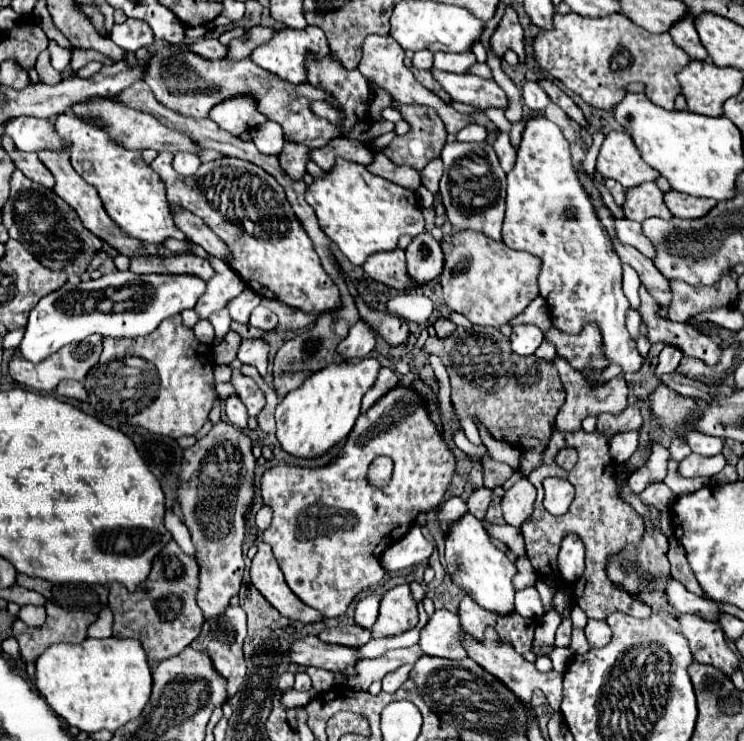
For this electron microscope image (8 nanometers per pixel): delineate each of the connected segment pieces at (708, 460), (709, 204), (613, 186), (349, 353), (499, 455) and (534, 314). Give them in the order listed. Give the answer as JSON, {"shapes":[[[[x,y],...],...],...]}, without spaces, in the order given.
{"shapes":[[[[688,455],[686,459],[680,461],[678,473],[682,477],[714,477],[724,469],[724,465],[726,465],[724,455],[716,455],[716,457]]],[[[668,191],[664,195],[664,201],[672,211],[672,215],[680,219],[700,219],[700,215],[706,215],[716,205],[716,201],[712,199],[698,199],[676,191]]],[[[606,179],[604,181],[604,185],[610,189],[610,193],[614,195],[614,201],[616,201],[616,205],[624,205],[624,201],[626,201],[626,189],[618,183],[618,181],[612,181],[612,179]]],[[[356,321],[352,327],[350,327],[350,333],[348,337],[338,345],[338,353],[350,361],[354,357],[366,357],[376,345],[376,333],[372,331],[372,327],[364,321]]],[[[478,423],[478,429],[480,429],[480,437],[482,437],[482,443],[486,445],[490,457],[494,461],[502,461],[502,463],[508,463],[512,467],[512,473],[518,471],[518,459],[520,459],[520,451],[516,451],[516,447],[512,445],[506,445],[506,443],[500,443],[500,441],[492,441],[488,437],[488,431]]],[[[542,297],[534,299],[534,301],[524,309],[524,313],[516,315],[516,319],[508,321],[508,325],[512,325],[512,327],[514,327],[514,325],[520,325],[520,323],[534,323],[534,325],[538,325],[542,331],[548,331],[548,329],[550,329],[552,321],[548,319],[548,305],[544,303]]]]}

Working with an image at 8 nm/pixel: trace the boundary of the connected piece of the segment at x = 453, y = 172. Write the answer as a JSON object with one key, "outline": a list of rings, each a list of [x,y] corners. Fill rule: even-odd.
{"outline":[[[488,141],[480,143],[446,143],[440,155],[444,163],[444,175],[440,181],[440,197],[446,207],[446,215],[456,229],[476,229],[500,241],[500,229],[504,221],[504,197],[506,197],[506,173],[502,171],[494,147]],[[472,165],[486,167],[482,175],[478,175]]]}

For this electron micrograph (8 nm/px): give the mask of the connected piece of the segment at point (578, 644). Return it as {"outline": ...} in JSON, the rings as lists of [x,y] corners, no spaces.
{"outline":[[[574,629],[574,631],[572,631],[570,651],[572,651],[572,653],[576,653],[576,655],[580,655],[580,653],[584,653],[584,651],[590,651],[590,645],[588,645],[588,641],[586,641],[586,637],[584,637],[584,631],[582,631],[582,629]]]}

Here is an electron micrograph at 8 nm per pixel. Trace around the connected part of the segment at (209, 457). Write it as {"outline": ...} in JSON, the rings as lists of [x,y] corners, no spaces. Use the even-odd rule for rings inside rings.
{"outline":[[[226,421],[216,423],[206,437],[182,453],[178,501],[184,515],[200,565],[198,605],[204,617],[220,615],[238,593],[244,573],[244,533],[246,515],[254,503],[254,467],[252,441]]]}

